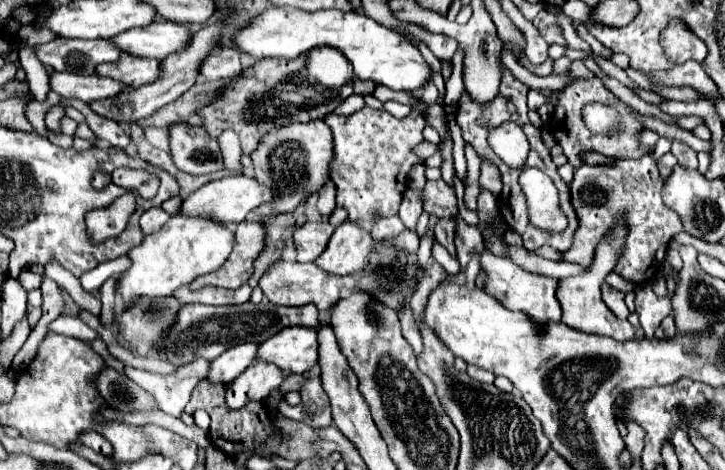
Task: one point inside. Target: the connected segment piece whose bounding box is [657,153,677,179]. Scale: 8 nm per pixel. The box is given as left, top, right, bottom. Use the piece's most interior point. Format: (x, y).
(666, 163)

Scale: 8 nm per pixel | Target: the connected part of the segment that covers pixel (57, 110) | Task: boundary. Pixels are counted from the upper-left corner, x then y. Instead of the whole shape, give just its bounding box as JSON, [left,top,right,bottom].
[45,107,65,133]

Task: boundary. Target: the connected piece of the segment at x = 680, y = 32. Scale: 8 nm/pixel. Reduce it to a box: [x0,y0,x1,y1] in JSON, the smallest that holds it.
[661,21,707,63]

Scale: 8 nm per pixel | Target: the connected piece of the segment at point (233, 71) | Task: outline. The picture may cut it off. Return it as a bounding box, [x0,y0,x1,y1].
[201,47,243,81]

